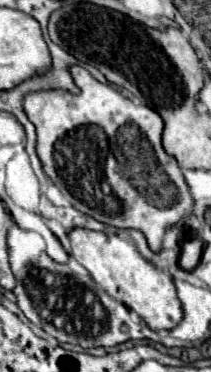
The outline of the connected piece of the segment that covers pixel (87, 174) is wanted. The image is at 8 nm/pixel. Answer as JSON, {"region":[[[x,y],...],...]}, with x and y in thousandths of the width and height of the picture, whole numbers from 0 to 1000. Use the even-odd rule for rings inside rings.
{"region":[[[341,177],[341,210],[379,237],[379,253],[303,242],[152,247],[114,263],[114,296],[133,323],[171,339],[180,382],[171,409],[218,473],[265,495],[303,532],[389,575],[455,586],[483,602],[540,613],[664,618],[720,677],[768,672],[777,624],[844,602],[882,570],[910,565],[919,538],[844,452],[844,435],[768,398],[777,328],[749,301],[701,285],[645,285],[588,263],[550,237],[464,220],[389,177]]]}

